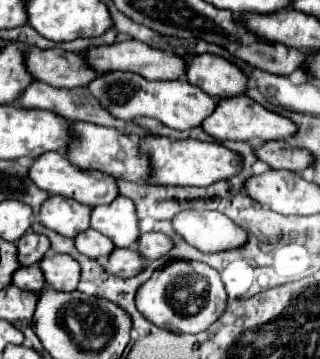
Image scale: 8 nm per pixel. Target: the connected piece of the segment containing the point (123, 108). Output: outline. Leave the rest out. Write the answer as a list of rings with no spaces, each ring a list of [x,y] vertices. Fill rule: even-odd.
[[[120,70],[100,72],[88,84],[88,90],[90,94],[94,94],[94,98],[100,100],[100,106],[104,106],[118,120],[136,120],[140,116],[148,116],[174,130],[190,130],[194,126],[200,126],[202,120],[210,112],[214,112],[216,102],[218,102],[218,98],[208,96],[200,88],[190,86],[184,78],[152,82],[152,80],[142,78],[140,74],[120,72]]]

